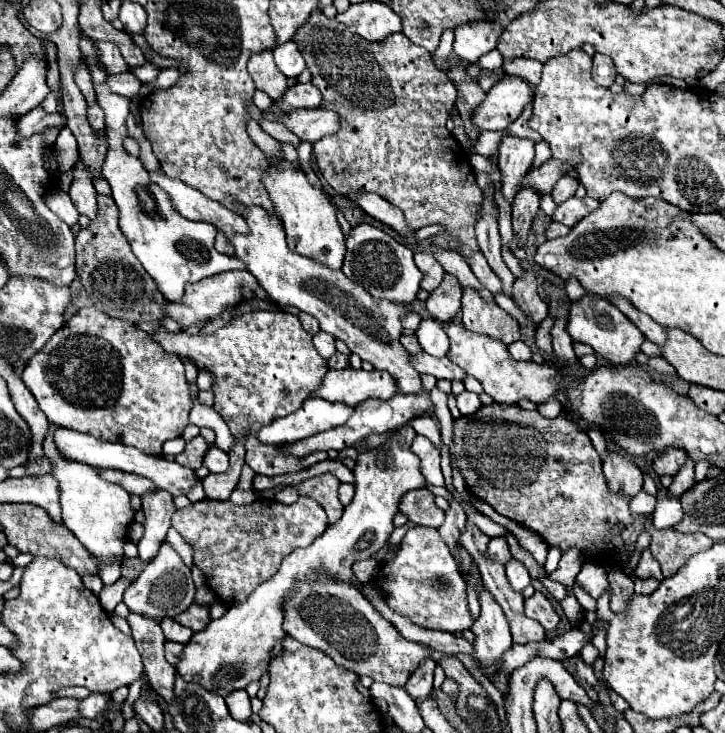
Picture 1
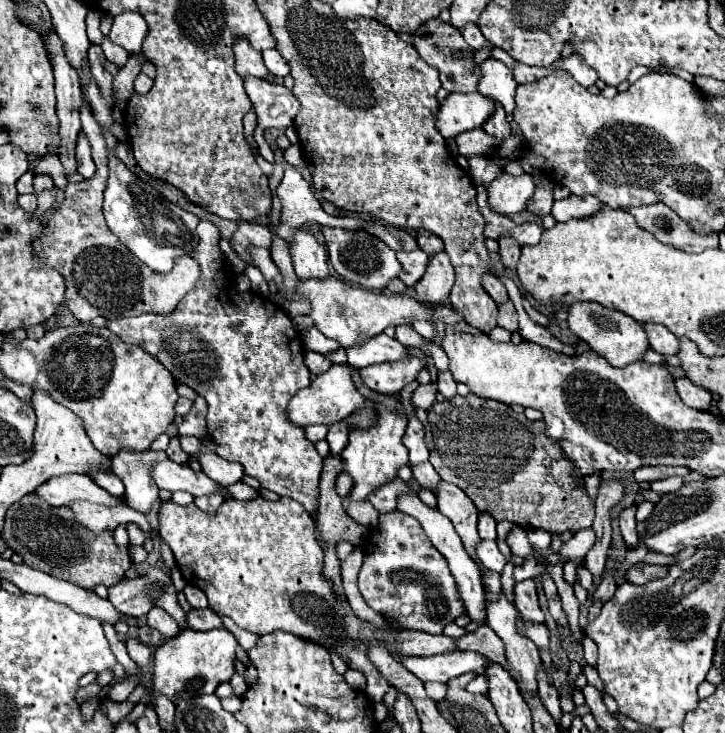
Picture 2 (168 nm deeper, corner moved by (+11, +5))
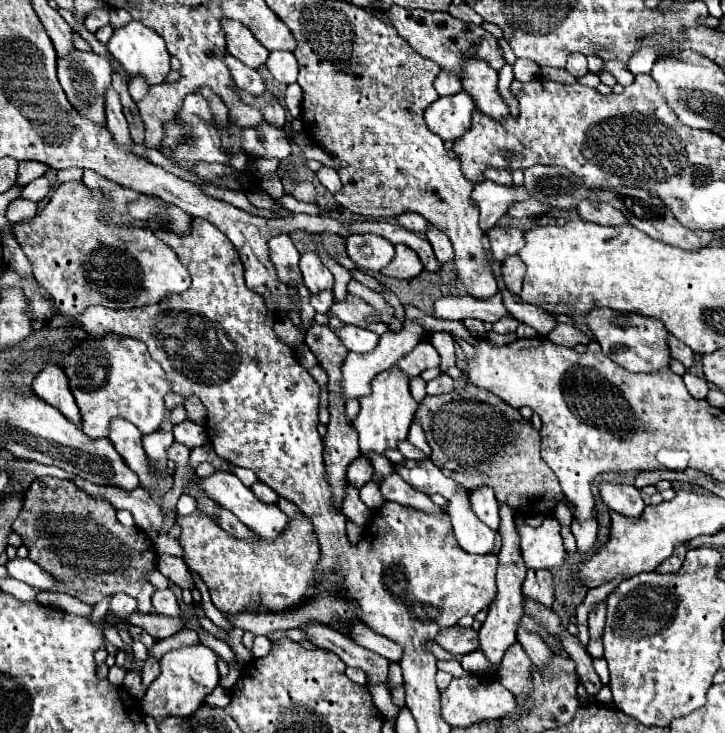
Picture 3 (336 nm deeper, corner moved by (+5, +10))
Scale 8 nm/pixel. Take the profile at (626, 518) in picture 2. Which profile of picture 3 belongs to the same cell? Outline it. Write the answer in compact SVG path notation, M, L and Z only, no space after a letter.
M600 484L600 496L604 504L628 518L638 518L644 512L644 500L640 496L640 490L634 486L624 484Z

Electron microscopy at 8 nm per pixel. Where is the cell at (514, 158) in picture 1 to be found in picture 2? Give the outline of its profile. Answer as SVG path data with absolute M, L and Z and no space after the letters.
M496 101L496 113L492 113L492 117L484 123L484 131L498 139L508 139L512 135L510 123L506 121L506 113L498 101Z

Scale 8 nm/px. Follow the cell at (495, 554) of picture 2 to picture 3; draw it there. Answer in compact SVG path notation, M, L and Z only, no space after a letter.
M462 492L448 502L448 514L452 520L454 536L458 544L472 554L492 554L494 550L494 532L478 520L472 508L466 504Z

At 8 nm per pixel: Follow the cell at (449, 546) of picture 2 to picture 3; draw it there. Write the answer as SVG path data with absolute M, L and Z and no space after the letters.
M398 474L382 480L382 492L386 496L386 500L392 500L392 502L398 502L402 506L412 506L412 508L418 508L426 514L444 514L446 510L436 506L430 496L426 496L424 492L418 492L416 488L412 488L408 482L404 482Z

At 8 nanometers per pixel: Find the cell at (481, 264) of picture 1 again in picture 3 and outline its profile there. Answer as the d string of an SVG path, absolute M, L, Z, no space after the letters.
M506 288L500 294L502 294L502 302L506 304L506 310L514 318L518 318L520 322L524 322L524 324L532 326L534 330L538 330L538 334L546 336L556 326L556 320L546 310L542 310L538 306L532 306L532 304L526 304L518 294L514 294Z

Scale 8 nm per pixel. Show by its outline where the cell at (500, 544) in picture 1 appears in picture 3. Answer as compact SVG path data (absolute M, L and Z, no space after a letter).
M478 488L478 492L470 492L470 502L476 516L492 530L498 530L500 514L498 514L498 502L494 498L494 492L490 492L488 488Z

